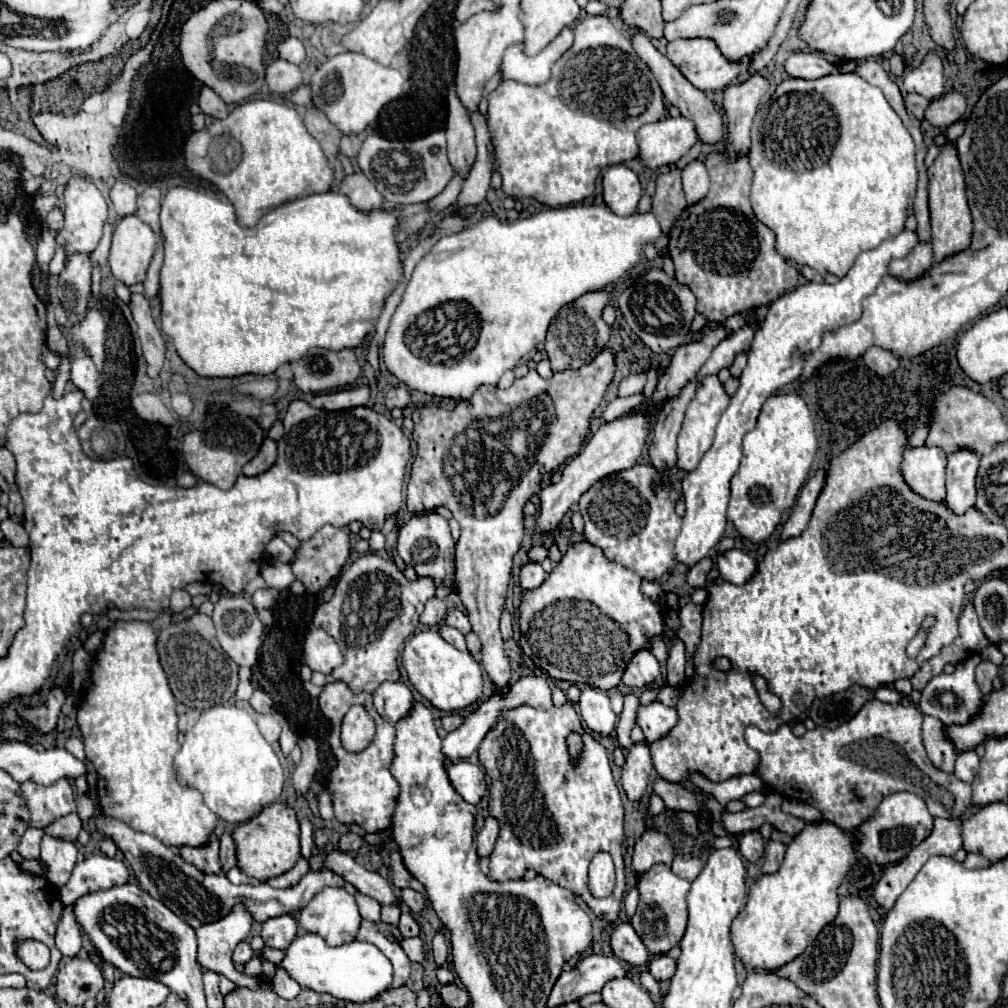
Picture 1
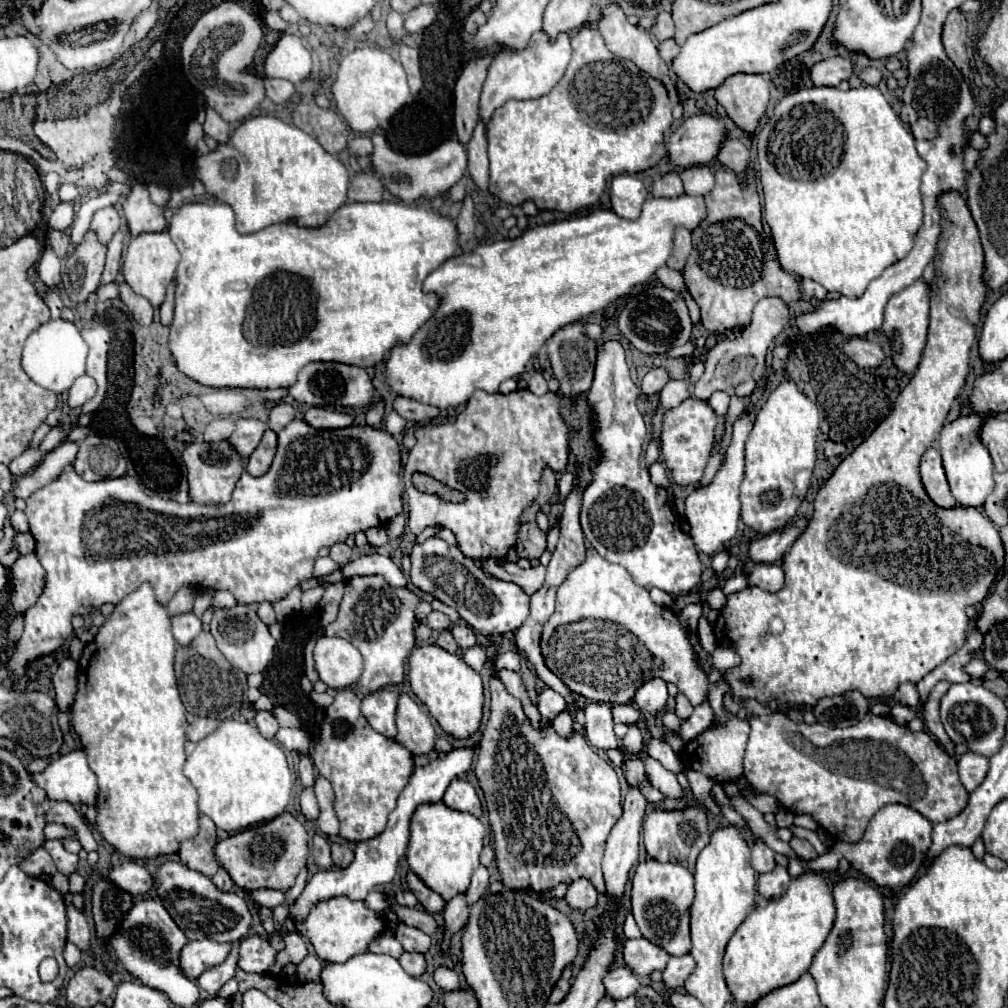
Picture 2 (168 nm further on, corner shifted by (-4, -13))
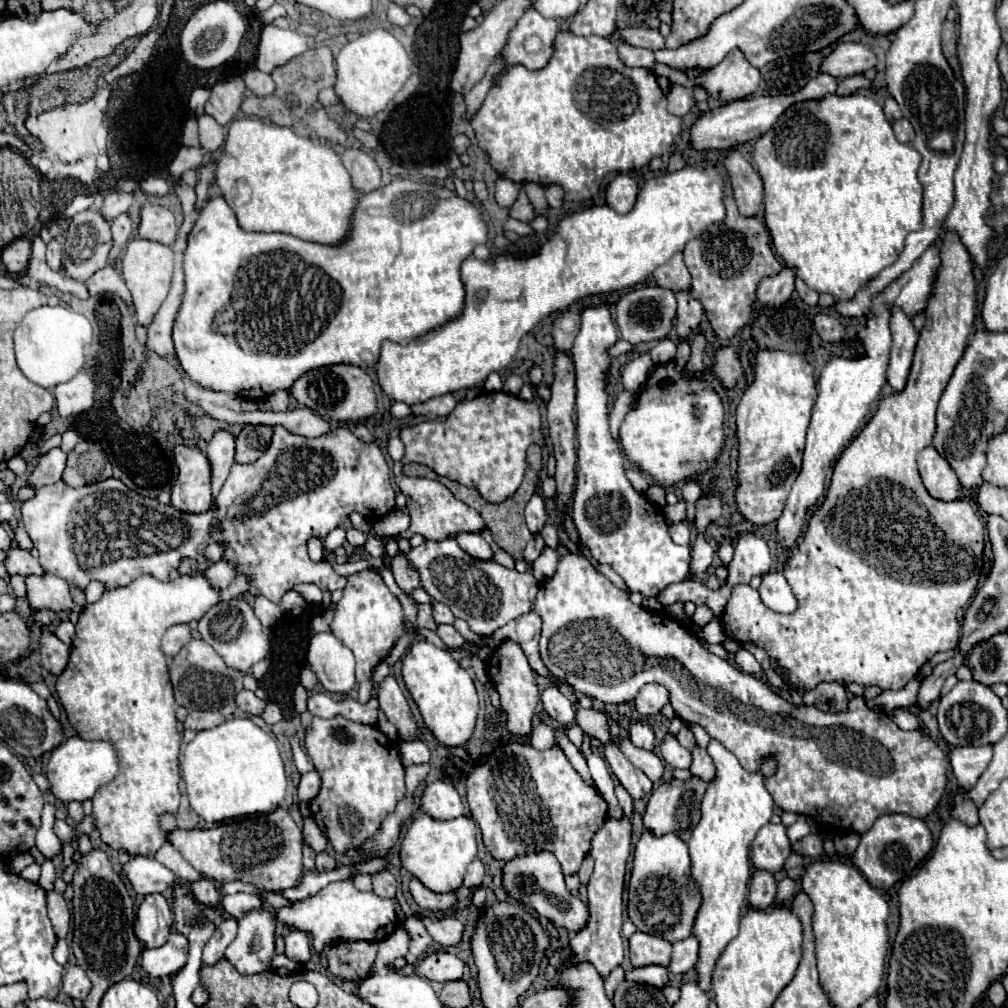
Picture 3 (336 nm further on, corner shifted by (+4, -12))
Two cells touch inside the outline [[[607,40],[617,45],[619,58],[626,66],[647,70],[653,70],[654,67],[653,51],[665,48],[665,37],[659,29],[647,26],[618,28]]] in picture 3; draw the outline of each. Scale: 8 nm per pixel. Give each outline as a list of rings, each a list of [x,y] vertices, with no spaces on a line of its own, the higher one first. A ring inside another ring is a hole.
[[[647,26],[618,28],[616,32],[609,35],[607,40],[611,44],[626,43],[630,44],[630,46],[647,48],[648,51],[665,48],[665,37],[660,34],[659,29],[651,29]]]
[[[621,43],[617,45],[617,52],[620,60],[626,66],[653,70],[655,61],[653,51],[648,51],[647,48],[639,48],[637,46],[630,46],[630,44]]]

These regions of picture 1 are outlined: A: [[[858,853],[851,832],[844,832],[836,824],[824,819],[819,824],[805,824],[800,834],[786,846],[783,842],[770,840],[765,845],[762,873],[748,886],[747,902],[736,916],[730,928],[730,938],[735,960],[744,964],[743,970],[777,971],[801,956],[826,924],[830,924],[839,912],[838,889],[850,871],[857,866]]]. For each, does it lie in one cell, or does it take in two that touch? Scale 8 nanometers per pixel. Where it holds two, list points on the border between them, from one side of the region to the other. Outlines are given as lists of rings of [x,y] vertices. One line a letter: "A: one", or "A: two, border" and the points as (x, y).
A: two, border (787, 846), (779, 867), (772, 873), (761, 874)

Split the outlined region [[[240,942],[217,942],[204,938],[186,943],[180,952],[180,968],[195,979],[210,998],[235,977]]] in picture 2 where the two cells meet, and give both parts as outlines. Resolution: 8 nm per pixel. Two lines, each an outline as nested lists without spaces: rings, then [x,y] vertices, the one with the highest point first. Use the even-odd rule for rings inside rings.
[[[204,938],[186,943],[180,952],[180,968],[190,979],[197,980],[204,971],[222,965],[233,949],[233,942]]]
[[[233,942],[233,949],[226,961],[224,961],[222,965],[204,971],[204,973],[198,977],[197,982],[198,985],[200,985],[200,989],[203,989],[210,995],[210,998],[218,997],[218,992],[222,989],[222,986],[227,983],[229,979],[235,977],[239,959],[239,946],[240,942]]]

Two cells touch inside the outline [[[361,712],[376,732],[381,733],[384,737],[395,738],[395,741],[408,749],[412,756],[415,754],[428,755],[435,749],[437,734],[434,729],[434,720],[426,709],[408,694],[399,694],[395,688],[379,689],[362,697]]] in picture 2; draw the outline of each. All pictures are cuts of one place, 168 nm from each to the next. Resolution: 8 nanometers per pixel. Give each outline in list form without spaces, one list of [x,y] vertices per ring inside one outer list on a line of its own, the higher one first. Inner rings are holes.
[[[382,688],[362,697],[362,715],[368,720],[368,724],[384,737],[396,737],[396,713],[399,697],[400,694],[395,688]]]
[[[406,693],[400,694],[395,741],[408,749],[412,756],[428,755],[435,749],[437,734],[433,722],[426,709],[416,699],[412,699]]]

